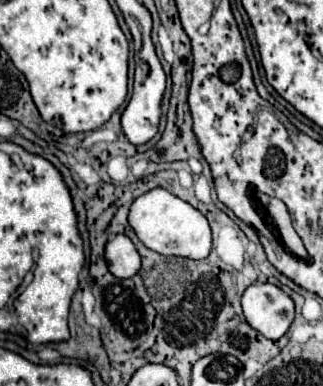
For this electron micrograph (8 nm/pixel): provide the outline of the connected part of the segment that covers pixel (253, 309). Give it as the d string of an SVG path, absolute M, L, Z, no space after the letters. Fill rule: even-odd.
M253 283L241 297L247 323L267 339L281 339L295 315L289 295L269 283Z

